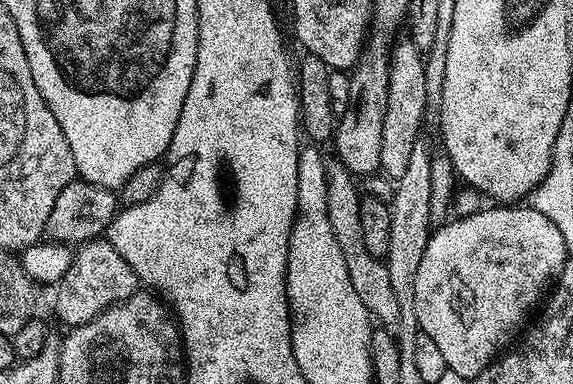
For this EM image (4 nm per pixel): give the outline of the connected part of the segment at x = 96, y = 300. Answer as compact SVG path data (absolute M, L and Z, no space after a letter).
M88 240L74 252L74 260L68 266L64 278L56 285L58 297L54 300L54 312L66 323L67 329L75 328L96 318L105 308L111 308L119 300L126 300L139 288L140 281L132 266L128 266L128 262L116 254L109 240Z

